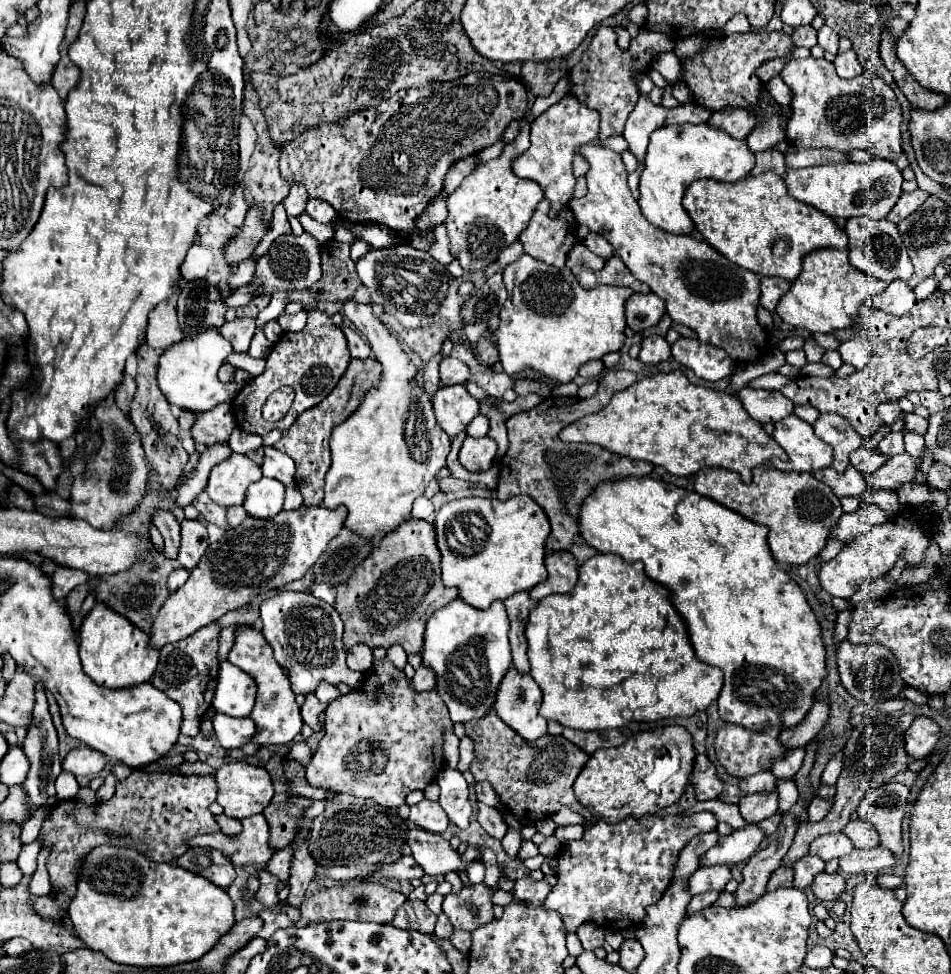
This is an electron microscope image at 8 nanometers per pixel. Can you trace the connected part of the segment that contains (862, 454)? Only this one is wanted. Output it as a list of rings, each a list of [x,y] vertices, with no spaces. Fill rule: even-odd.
[[[860,447],[856,449],[852,455],[850,455],[850,463],[864,471],[866,475],[872,475],[876,469],[880,469],[890,457],[884,457],[884,453],[880,453],[878,449],[866,449],[866,447]]]

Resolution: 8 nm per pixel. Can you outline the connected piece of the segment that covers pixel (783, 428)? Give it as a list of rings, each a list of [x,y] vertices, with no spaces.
[[[796,415],[784,417],[774,425],[774,439],[788,453],[788,461],[772,459],[778,471],[820,471],[832,463],[832,447],[814,435],[812,425],[804,423]]]

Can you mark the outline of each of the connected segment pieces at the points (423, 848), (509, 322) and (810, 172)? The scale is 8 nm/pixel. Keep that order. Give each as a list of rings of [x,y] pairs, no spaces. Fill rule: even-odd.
[[[414,829],[408,833],[408,845],[412,847],[412,857],[424,869],[426,875],[442,877],[450,871],[460,871],[470,867],[472,861],[464,861],[462,855],[452,849],[452,845],[440,833],[428,833]]]
[[[526,253],[506,265],[502,275],[508,299],[500,311],[498,353],[508,375],[532,369],[556,383],[570,383],[586,361],[622,349],[626,339],[624,305],[632,297],[632,289],[582,289],[568,267],[558,271],[554,265],[542,265]]]
[[[874,157],[870,163],[828,163],[814,165],[806,169],[786,169],[786,185],[792,197],[804,201],[830,217],[858,217],[866,215],[870,219],[884,219],[886,213],[896,205],[902,189],[900,169],[886,159]]]

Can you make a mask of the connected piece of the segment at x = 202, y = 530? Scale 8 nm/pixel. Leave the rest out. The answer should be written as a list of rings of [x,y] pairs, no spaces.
[[[184,519],[182,521],[182,543],[178,551],[178,563],[186,569],[194,569],[200,557],[208,547],[208,533],[206,527],[198,519]]]

